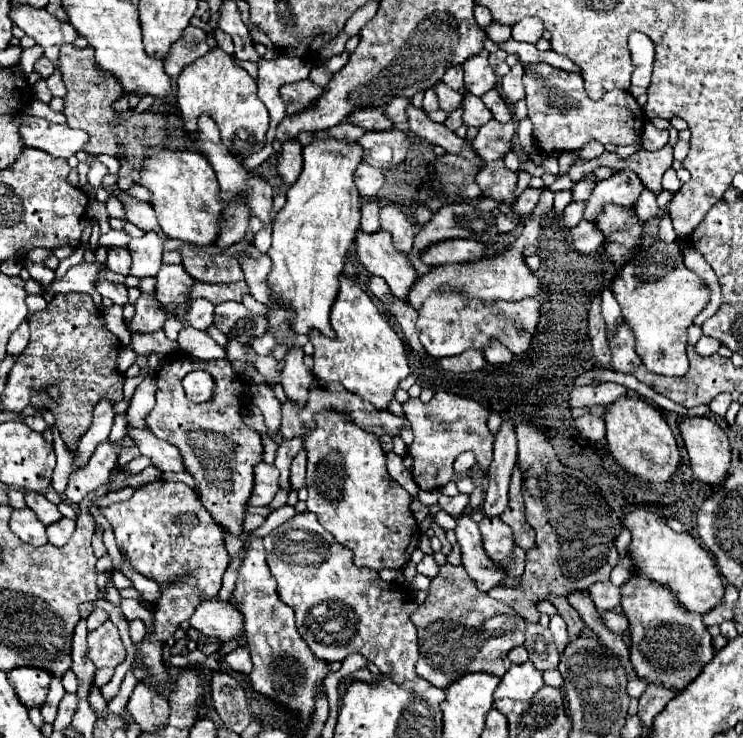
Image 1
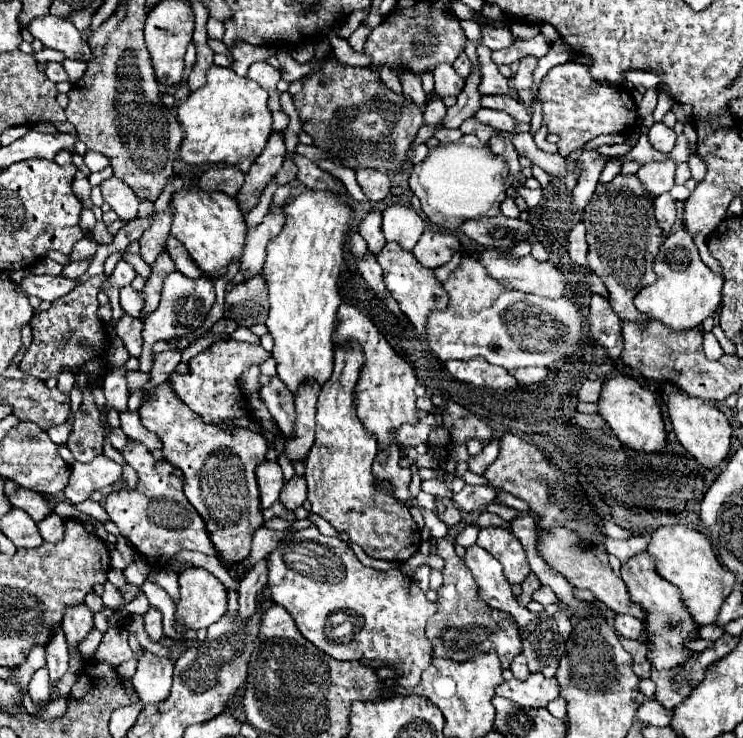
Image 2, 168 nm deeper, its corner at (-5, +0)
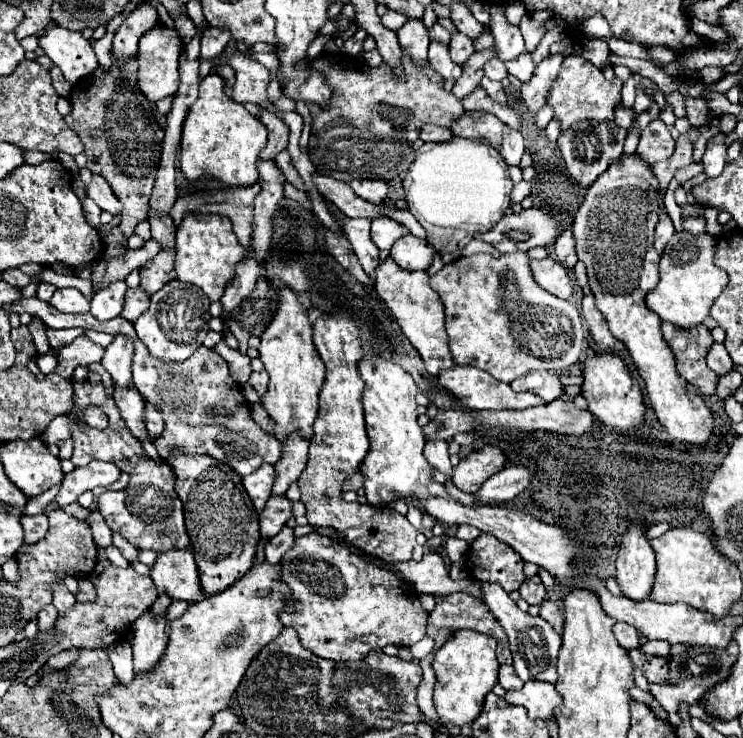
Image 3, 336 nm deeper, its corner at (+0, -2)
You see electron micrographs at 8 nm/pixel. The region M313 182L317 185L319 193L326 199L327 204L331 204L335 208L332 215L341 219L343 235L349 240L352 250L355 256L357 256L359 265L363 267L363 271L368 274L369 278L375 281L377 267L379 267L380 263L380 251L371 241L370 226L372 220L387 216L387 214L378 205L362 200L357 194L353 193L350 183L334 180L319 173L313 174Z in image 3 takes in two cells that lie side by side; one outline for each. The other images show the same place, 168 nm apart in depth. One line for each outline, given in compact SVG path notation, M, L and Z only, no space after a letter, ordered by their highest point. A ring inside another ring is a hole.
M319 173L313 174L313 182L327 204L333 205L348 218L369 218L372 221L387 216L378 205L362 200L353 193L350 183L334 180Z
M338 209L332 213L342 221L343 235L349 240L359 265L373 281L376 280L376 271L380 263L380 251L373 245L370 237L371 220L369 218L348 218Z

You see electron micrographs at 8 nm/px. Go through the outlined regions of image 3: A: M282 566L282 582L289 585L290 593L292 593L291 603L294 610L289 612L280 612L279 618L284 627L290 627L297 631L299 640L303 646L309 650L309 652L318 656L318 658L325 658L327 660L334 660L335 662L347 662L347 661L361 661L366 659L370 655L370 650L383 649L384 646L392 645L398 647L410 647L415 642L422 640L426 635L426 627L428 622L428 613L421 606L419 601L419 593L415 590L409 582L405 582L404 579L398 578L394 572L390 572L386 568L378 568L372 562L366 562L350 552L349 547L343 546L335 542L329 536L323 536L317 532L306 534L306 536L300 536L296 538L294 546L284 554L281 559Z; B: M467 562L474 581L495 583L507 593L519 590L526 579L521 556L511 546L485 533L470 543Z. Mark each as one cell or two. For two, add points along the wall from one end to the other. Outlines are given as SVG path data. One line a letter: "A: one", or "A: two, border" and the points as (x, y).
A: one
B: one

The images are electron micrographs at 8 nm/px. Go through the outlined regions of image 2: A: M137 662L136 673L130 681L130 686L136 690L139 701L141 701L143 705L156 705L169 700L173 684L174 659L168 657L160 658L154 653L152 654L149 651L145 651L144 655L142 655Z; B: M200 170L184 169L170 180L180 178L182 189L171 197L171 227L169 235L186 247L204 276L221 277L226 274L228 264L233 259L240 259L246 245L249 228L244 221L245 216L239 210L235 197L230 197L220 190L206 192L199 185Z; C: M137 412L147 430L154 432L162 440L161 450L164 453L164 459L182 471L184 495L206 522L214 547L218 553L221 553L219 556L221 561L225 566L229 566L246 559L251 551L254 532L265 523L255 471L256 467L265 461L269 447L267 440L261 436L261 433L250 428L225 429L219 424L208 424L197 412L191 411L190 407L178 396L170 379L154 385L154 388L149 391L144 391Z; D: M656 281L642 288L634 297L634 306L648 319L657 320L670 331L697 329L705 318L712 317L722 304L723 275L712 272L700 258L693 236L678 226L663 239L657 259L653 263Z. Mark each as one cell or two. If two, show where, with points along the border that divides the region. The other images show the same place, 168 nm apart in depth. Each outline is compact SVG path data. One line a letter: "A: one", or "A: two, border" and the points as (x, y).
A: one
B: one
C: one
D: one

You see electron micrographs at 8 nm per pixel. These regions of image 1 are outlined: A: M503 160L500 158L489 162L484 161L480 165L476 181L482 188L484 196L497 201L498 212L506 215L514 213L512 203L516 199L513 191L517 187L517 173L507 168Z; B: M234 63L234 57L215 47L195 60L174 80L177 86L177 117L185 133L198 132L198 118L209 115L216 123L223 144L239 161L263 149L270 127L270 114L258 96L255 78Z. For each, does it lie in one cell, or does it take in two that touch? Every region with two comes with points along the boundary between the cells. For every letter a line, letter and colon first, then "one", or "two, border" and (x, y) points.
A: one
B: one

